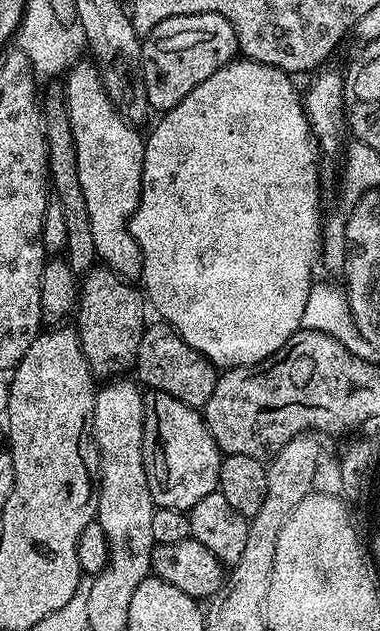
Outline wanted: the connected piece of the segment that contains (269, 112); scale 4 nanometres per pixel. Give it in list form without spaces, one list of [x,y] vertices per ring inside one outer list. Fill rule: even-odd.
[[[244,57],[234,58],[225,64],[215,73],[211,73],[211,77],[207,77],[207,81],[203,81],[199,85],[195,85],[195,89],[191,89],[191,93],[187,93],[187,97],[183,97],[183,101],[179,101],[179,105],[175,105],[170,111],[164,112],[160,116],[161,119],[157,124],[152,124],[153,132],[147,135],[145,139],[145,156],[143,157],[143,177],[141,178],[141,196],[139,197],[139,205],[135,209],[133,218],[129,221],[129,228],[135,237],[135,241],[141,250],[141,278],[140,282],[145,283],[143,286],[144,294],[147,296],[148,302],[158,311],[160,318],[168,323],[170,327],[174,327],[183,337],[183,341],[187,341],[187,345],[191,345],[191,349],[195,349],[199,353],[203,353],[208,357],[209,362],[218,369],[228,369],[231,367],[254,367],[256,363],[261,363],[265,359],[271,358],[277,350],[279,350],[290,337],[295,334],[301,327],[301,318],[303,317],[303,309],[307,305],[307,293],[311,289],[311,285],[315,282],[313,275],[313,266],[317,263],[317,251],[323,247],[323,230],[321,231],[321,167],[317,164],[317,151],[319,152],[319,144],[317,137],[313,133],[313,127],[309,123],[309,118],[305,116],[305,105],[302,96],[297,95],[297,91],[293,88],[290,72],[280,71],[278,67],[272,67],[266,63],[257,63],[254,59]]]

